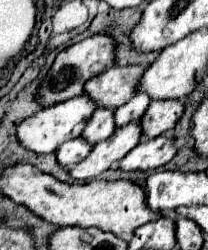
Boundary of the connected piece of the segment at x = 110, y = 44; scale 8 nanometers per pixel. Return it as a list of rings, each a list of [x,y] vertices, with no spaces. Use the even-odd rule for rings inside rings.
[[[108,32],[92,34],[90,38],[84,38],[82,42],[64,48],[64,50],[56,56],[56,60],[54,60],[48,76],[40,82],[38,94],[40,94],[42,106],[46,108],[46,106],[52,106],[52,104],[56,104],[56,102],[64,102],[64,100],[68,100],[68,98],[80,96],[80,94],[84,92],[84,84],[86,84],[90,78],[94,78],[96,74],[112,68],[114,64],[116,64],[116,42],[114,42],[114,38],[112,38]]]

